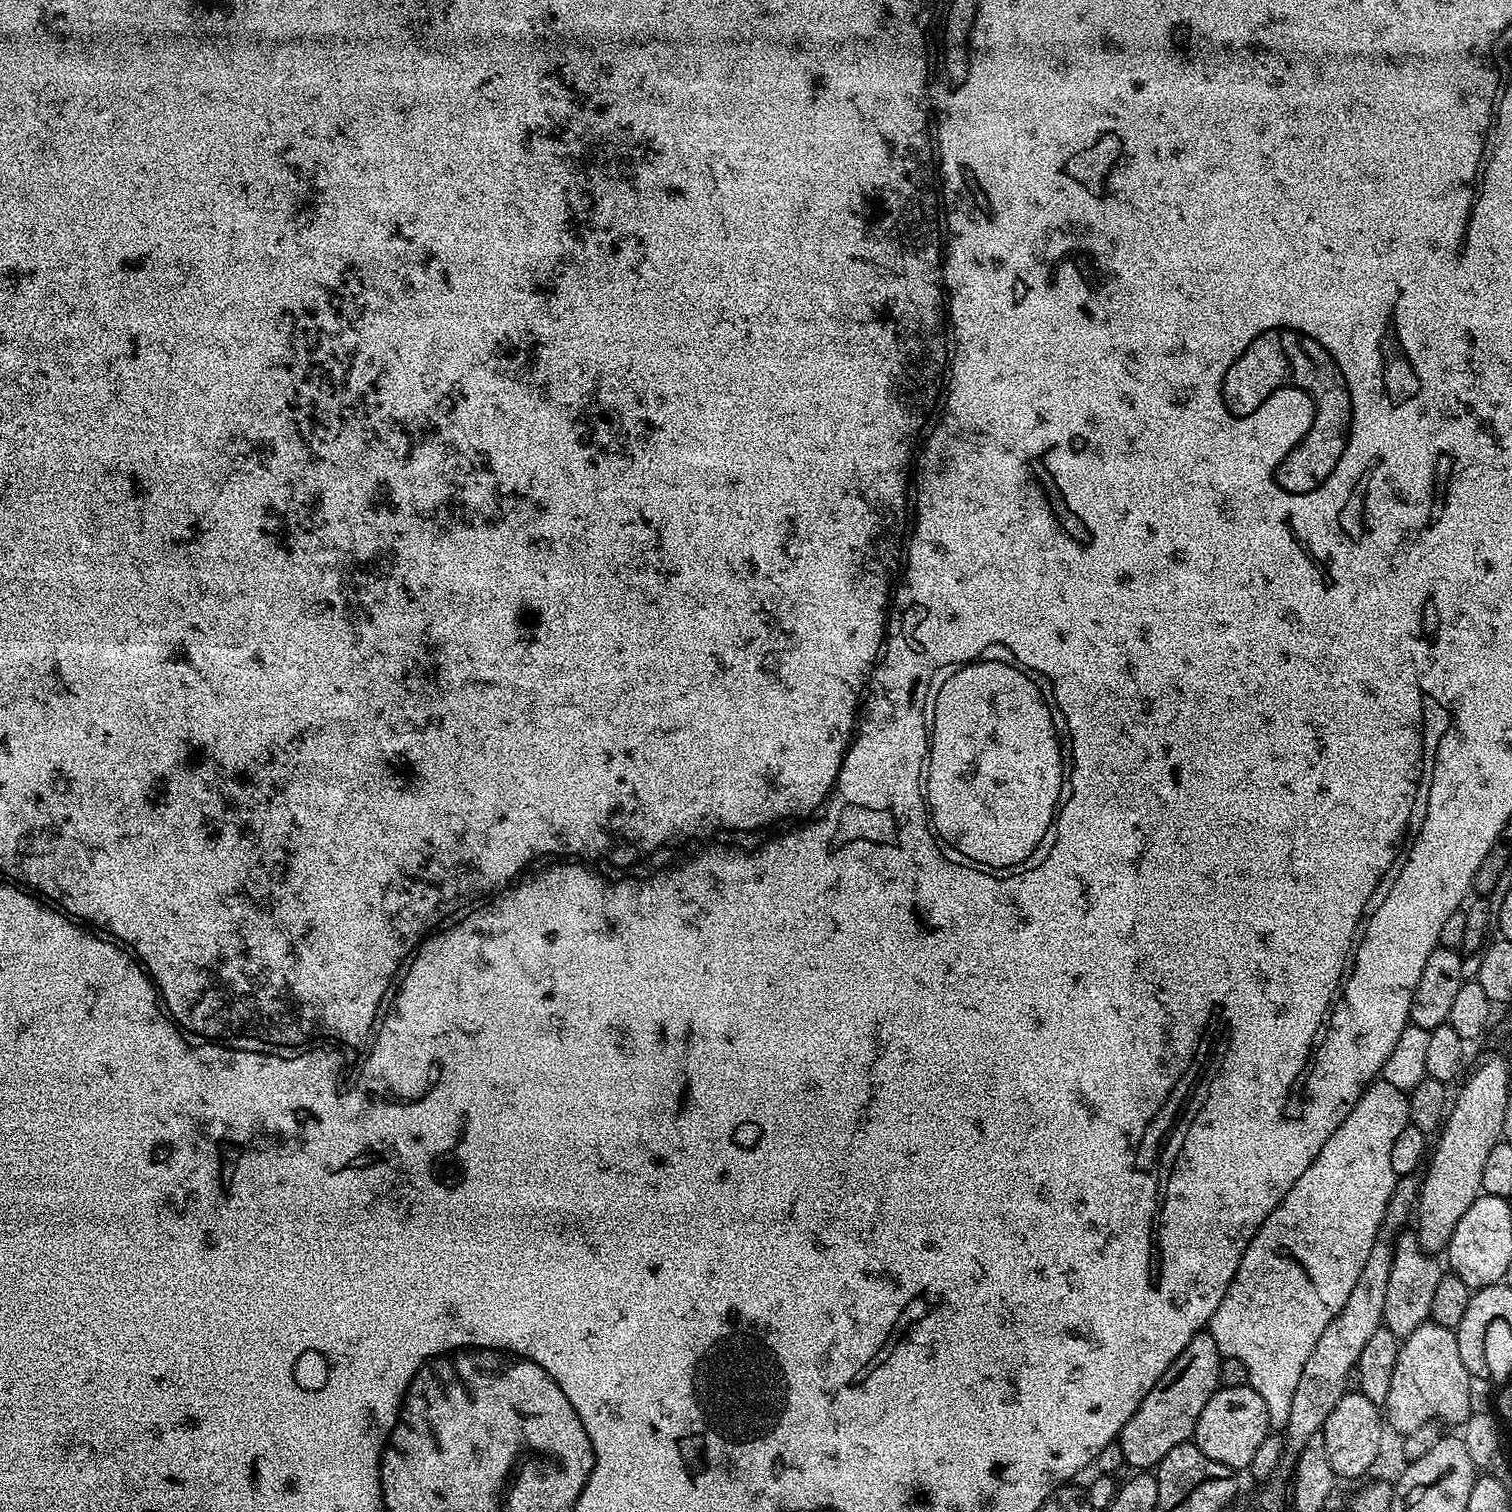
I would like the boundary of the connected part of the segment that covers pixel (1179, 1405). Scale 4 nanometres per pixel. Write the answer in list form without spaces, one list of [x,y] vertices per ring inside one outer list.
[[[1205,1330],[1190,1338],[1186,1350],[1182,1350],[1182,1354],[1178,1354],[1174,1362],[1170,1362],[1166,1374],[1162,1374],[1150,1394],[1142,1398],[1130,1422],[1122,1426],[1118,1443],[1124,1455],[1125,1465],[1129,1469],[1155,1469],[1156,1465],[1162,1462],[1162,1458],[1166,1458],[1166,1454],[1174,1450],[1174,1446],[1182,1446],[1195,1437],[1198,1418],[1206,1402],[1210,1402],[1210,1398],[1220,1387],[1221,1359],[1211,1332]]]

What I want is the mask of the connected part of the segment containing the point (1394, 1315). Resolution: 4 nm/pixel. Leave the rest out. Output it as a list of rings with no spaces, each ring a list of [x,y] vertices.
[[[1404,1230],[1395,1237],[1390,1266],[1390,1282],[1386,1282],[1386,1306],[1383,1327],[1398,1337],[1414,1334],[1418,1326],[1429,1323],[1430,1302],[1438,1286],[1442,1269],[1435,1255],[1424,1251],[1420,1240],[1411,1231]]]

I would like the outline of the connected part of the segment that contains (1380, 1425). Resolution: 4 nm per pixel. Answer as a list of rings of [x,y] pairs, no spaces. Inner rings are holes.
[[[1345,1392],[1343,1398],[1334,1406],[1330,1418],[1324,1423],[1326,1438],[1326,1455],[1330,1458],[1330,1466],[1334,1466],[1334,1474],[1341,1481],[1356,1480],[1364,1476],[1372,1468],[1372,1463],[1380,1456],[1380,1447],[1384,1444],[1386,1420],[1381,1409],[1370,1398],[1358,1392]]]

